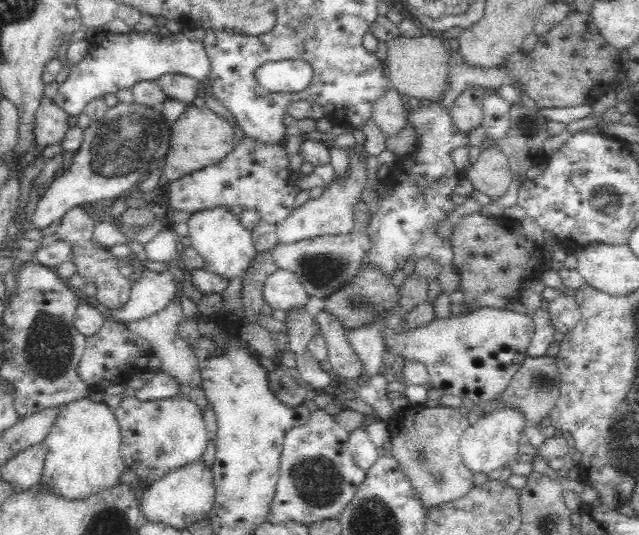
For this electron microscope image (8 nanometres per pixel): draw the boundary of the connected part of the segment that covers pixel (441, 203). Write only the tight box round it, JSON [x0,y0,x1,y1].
[365,99,469,277]

